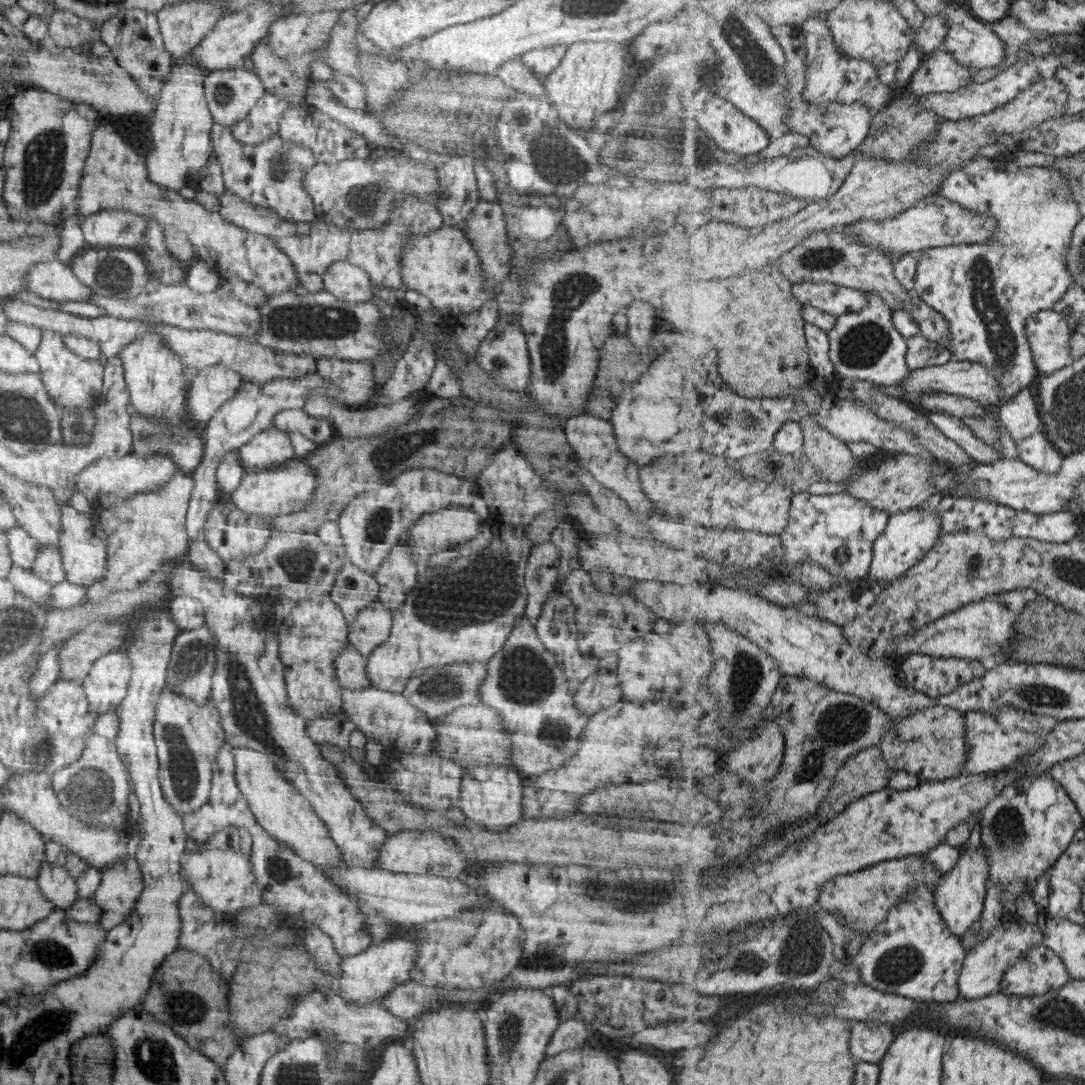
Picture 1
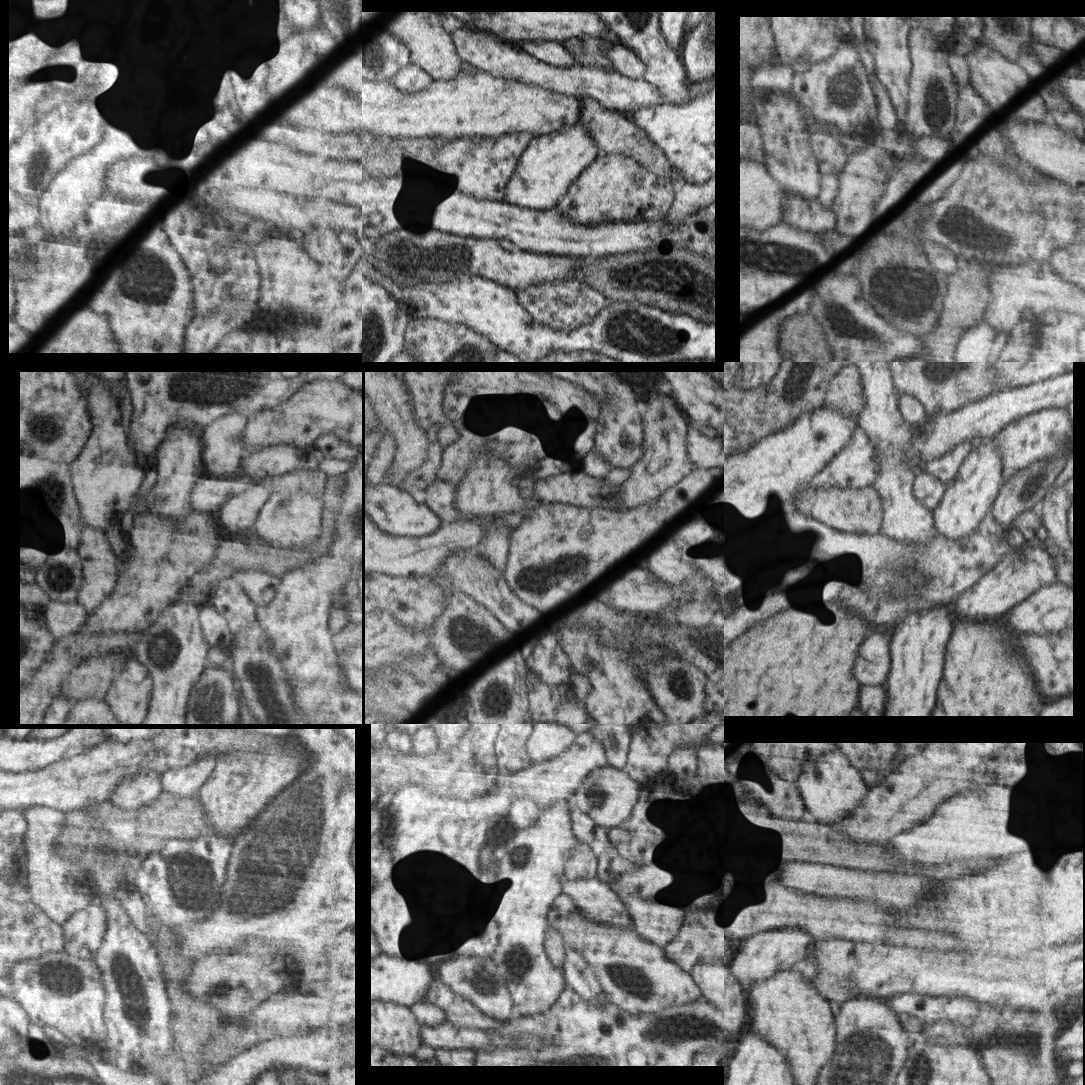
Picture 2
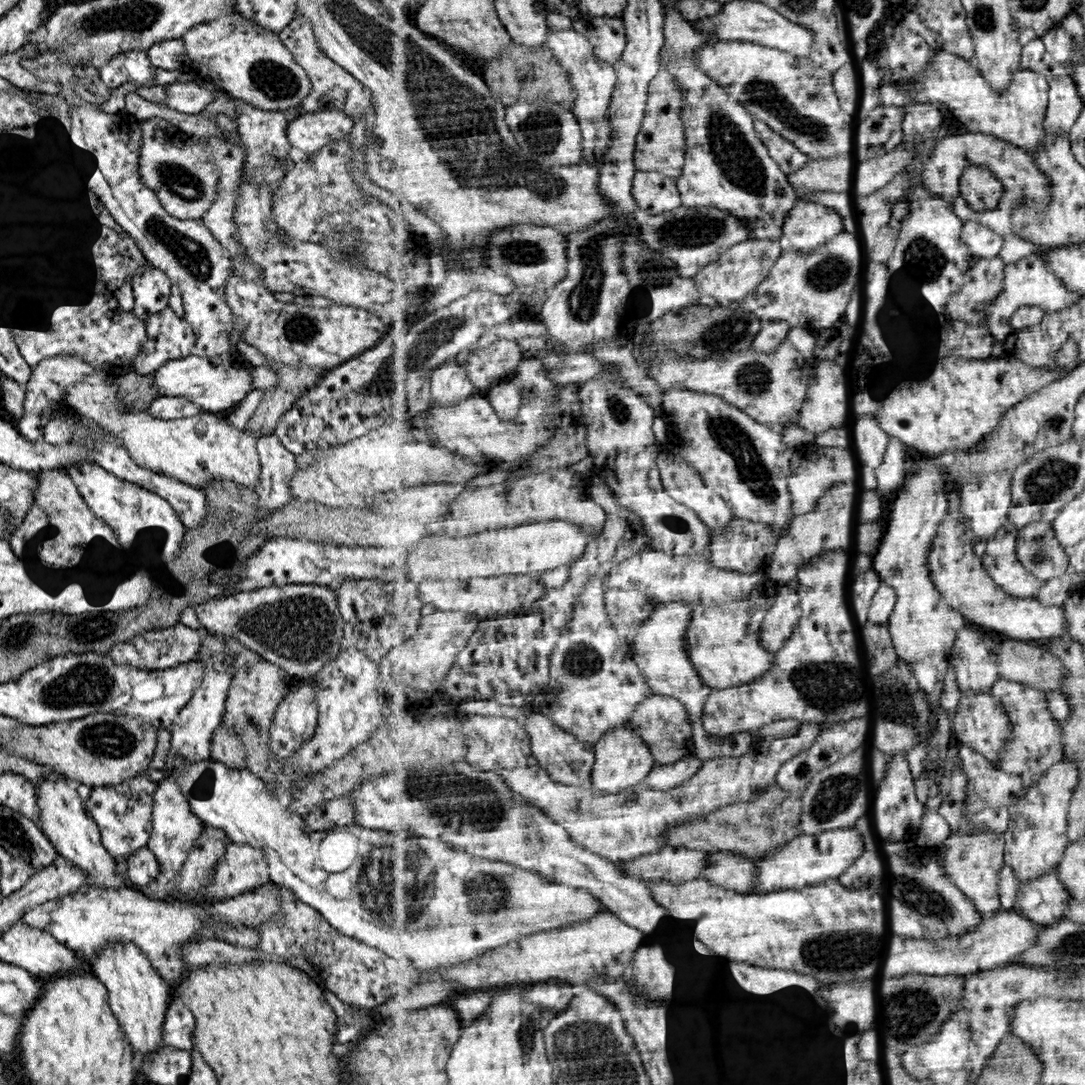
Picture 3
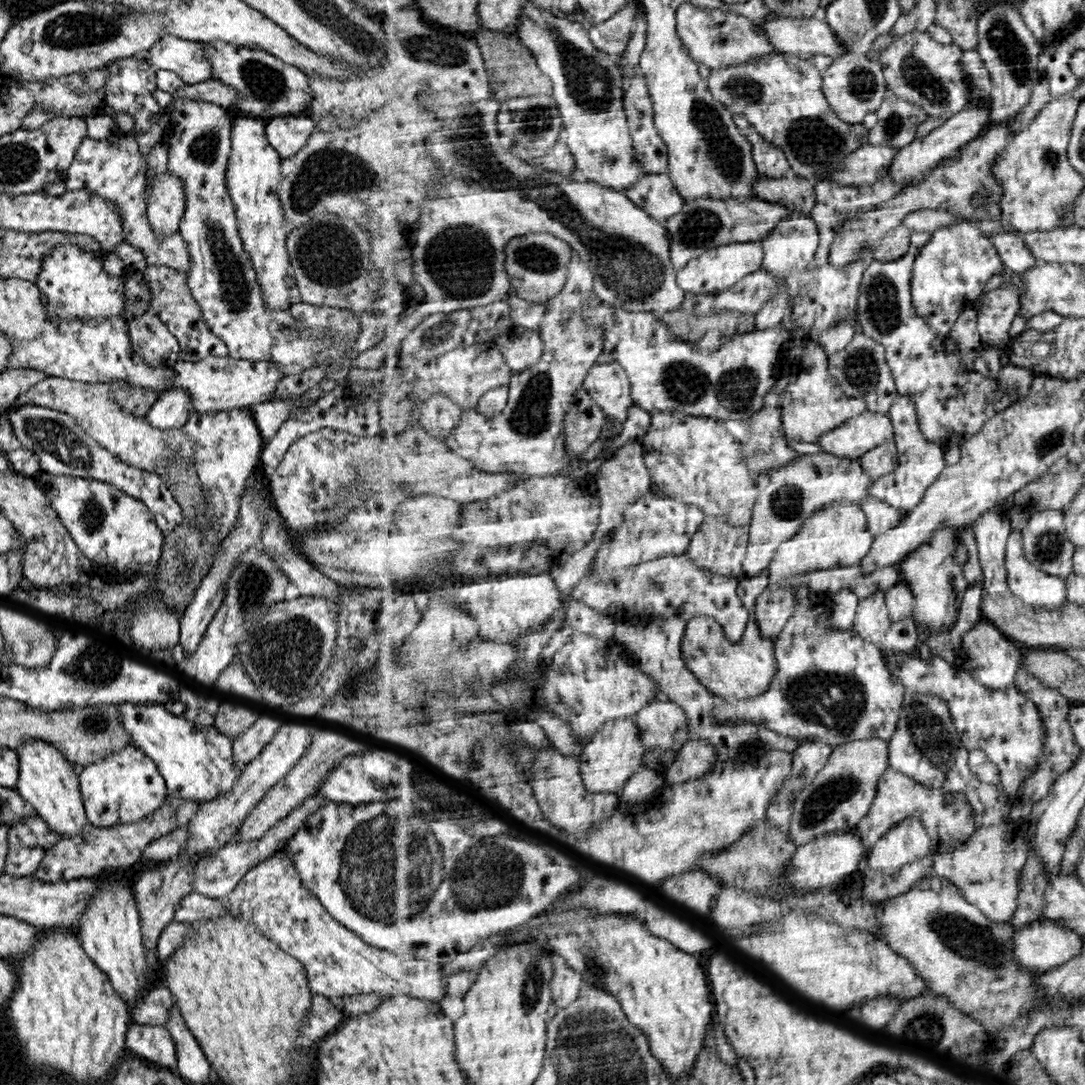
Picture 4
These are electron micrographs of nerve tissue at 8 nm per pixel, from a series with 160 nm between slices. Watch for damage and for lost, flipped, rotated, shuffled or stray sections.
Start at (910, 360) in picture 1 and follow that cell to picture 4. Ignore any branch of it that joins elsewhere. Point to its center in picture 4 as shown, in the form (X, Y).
(147, 336)

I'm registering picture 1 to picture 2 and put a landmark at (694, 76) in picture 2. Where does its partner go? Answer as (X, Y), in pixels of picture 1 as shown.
(1070, 433)

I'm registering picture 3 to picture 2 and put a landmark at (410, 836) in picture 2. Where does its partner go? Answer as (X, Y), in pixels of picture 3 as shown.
(1035, 130)

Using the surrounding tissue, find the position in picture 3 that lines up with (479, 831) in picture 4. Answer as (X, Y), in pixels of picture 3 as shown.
(477, 849)

